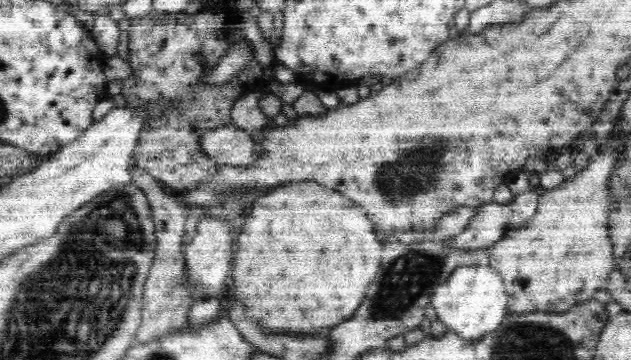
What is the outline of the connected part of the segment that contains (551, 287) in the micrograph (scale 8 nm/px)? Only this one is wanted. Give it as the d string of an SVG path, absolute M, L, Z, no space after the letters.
M598 155L591 159L586 169L579 171L574 177L564 181L561 185L553 189L547 189L541 195L535 195L539 198L537 203L537 210L535 214L519 229L511 229L506 232L506 235L500 239L496 244L489 248L489 265L496 273L504 280L505 290L508 294L507 308L512 314L530 314L530 313L544 313L554 314L555 312L565 312L575 305L584 303L586 300L592 299L594 293L601 289L604 282L608 281L609 275L614 271L615 261L612 258L613 248L610 246L610 239L607 233L607 219L609 218L609 211L613 208L613 197L609 195L608 185L608 167L612 167L612 155Z

